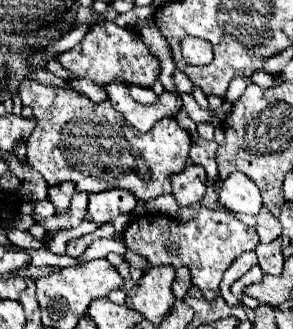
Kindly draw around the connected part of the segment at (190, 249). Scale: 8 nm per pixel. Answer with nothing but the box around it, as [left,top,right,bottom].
[122,208,258,302]

